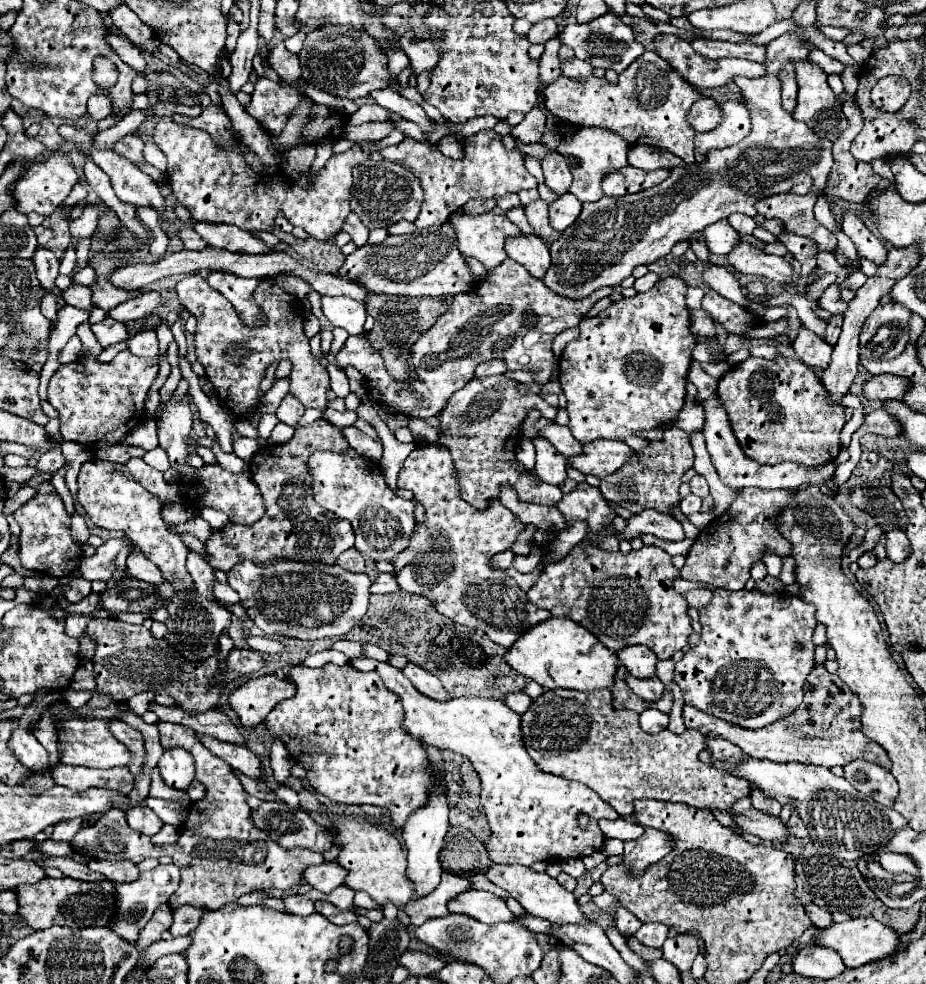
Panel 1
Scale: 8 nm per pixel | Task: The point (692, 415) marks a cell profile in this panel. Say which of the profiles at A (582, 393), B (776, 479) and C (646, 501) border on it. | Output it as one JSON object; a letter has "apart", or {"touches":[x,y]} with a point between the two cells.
{"A":{"touches":[679,410]},"B":{"touches":[705,416]},"C":{"touches":[681,429]}}

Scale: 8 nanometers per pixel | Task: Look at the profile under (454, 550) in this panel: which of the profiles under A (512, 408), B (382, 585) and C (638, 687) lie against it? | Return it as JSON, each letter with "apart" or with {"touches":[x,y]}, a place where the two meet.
{"A":{"touches":[457,481]},"B":{"touches":[396,581]},"C":"apart"}

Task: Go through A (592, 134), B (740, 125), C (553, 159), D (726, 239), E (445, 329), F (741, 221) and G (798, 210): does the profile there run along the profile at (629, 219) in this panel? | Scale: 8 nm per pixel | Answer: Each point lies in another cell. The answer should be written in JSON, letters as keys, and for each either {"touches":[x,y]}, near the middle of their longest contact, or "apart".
{"A":{"touches":[594,201]},"B":{"touches":[742,139]},"C":"apart","D":{"touches":[713,223]},"E":{"touches":[569,296]},"F":{"touches":[740,213]},"G":{"touches":[778,193]}}

